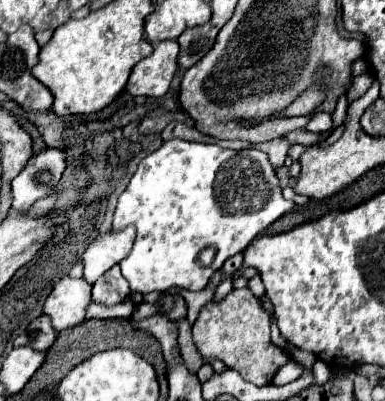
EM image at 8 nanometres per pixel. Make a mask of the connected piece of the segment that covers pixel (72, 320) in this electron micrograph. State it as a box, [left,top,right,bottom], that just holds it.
[43,277,91,331]

